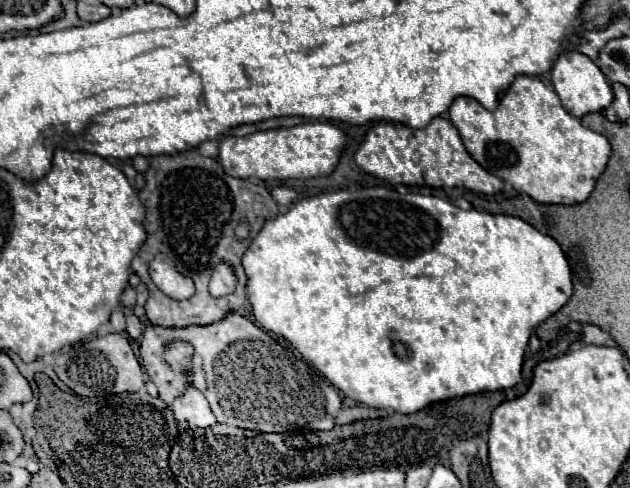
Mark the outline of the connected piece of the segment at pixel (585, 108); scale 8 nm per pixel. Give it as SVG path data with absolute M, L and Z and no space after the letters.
M563 51L559 55L559 59L551 71L551 81L553 81L555 93L559 95L565 111L571 113L573 117L583 117L593 111L603 111L613 101L611 83L607 81L607 77L587 55L583 55L579 51Z

